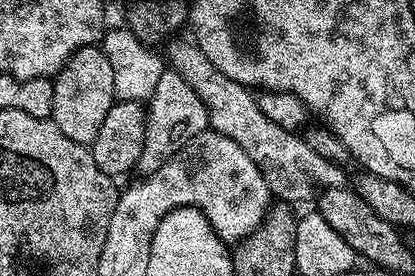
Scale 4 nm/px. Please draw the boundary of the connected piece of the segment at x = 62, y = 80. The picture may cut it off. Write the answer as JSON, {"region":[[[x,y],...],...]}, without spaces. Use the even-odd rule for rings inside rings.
{"region":[[[99,45],[78,48],[68,58],[68,63],[54,76],[54,108],[51,119],[65,136],[70,136],[78,144],[88,146],[98,136],[106,112],[118,101],[114,92],[114,72],[106,52]]]}

